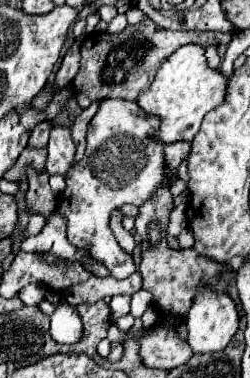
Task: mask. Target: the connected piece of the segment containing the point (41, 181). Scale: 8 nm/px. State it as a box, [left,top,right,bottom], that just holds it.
[26,171,57,217]

